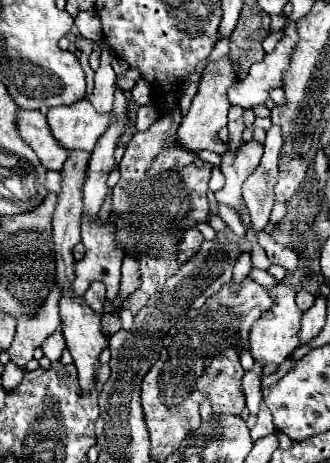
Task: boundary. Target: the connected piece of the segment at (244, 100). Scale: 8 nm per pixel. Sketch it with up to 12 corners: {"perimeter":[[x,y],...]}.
{"perimeter":[[296,25],[276,51],[254,63],[248,75],[228,89],[230,105],[250,109],[268,99],[268,91],[282,87],[288,69]]}

